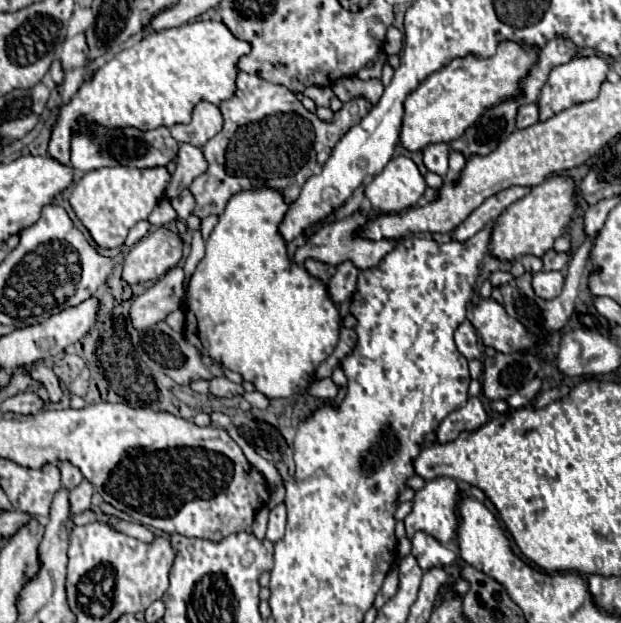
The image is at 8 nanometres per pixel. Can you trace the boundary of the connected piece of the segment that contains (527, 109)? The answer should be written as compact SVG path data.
M537 104L523 106L523 110L519 110L517 128L527 128L527 126L533 126L535 122L539 122L539 106Z

